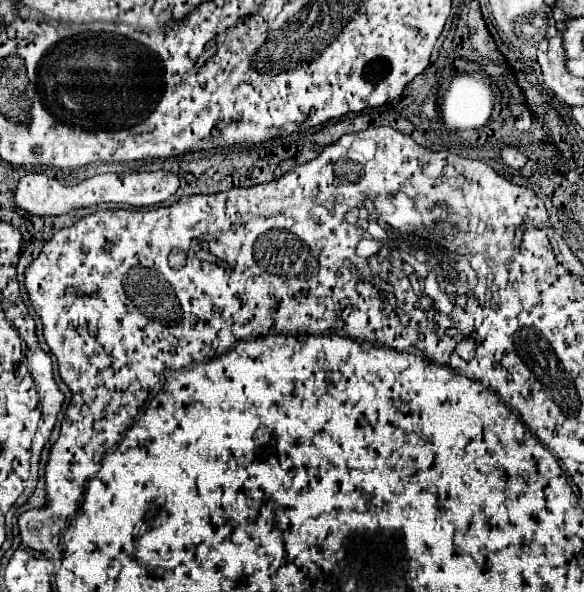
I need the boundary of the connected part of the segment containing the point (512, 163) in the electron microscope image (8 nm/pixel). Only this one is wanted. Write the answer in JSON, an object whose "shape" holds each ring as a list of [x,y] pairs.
{"shape":[[[505,147],[503,153],[501,153],[501,157],[503,157],[503,161],[505,161],[509,167],[513,167],[513,169],[521,169],[521,167],[527,163],[527,157],[525,157],[521,151],[517,151],[515,147]]]}

